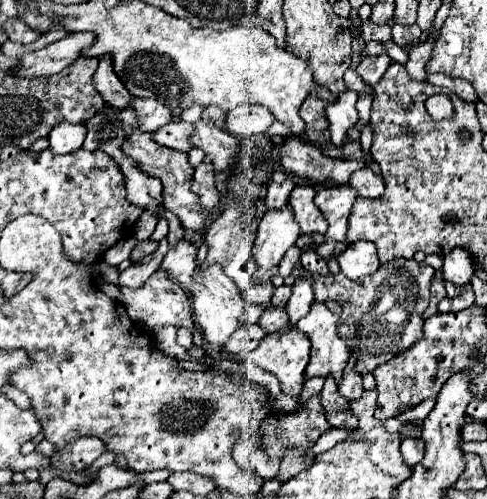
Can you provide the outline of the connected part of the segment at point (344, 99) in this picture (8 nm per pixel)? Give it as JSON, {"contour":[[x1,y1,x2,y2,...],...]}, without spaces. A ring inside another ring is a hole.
{"contour":[[347,88,345,92,339,94,335,104,327,104,325,116,329,122,329,140,333,142,333,146,343,146,347,130,359,122,359,114,355,108,357,98,359,94]]}

